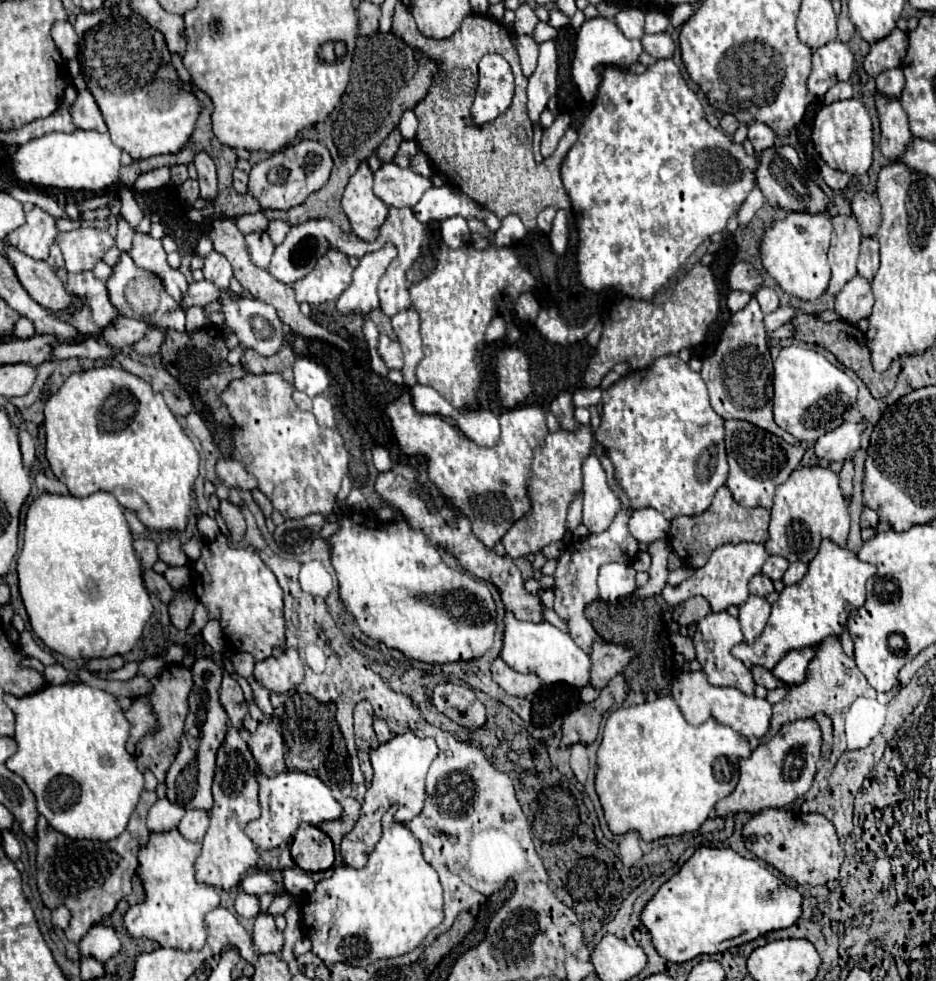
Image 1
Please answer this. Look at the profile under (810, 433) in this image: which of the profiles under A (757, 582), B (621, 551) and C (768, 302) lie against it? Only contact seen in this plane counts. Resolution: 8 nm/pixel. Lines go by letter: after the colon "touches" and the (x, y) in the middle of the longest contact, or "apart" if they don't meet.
A: apart
B: apart
C: apart

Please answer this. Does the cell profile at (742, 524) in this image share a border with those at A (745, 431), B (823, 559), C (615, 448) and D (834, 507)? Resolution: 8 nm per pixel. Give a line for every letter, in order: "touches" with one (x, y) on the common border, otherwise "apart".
A: touches (742, 505)
B: apart
C: touches (702, 511)
D: touches (768, 527)

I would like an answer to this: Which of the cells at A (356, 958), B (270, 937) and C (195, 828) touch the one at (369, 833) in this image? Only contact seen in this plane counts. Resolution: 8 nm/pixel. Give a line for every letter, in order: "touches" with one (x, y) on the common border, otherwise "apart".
A: touches (380, 837)
B: apart
C: apart

